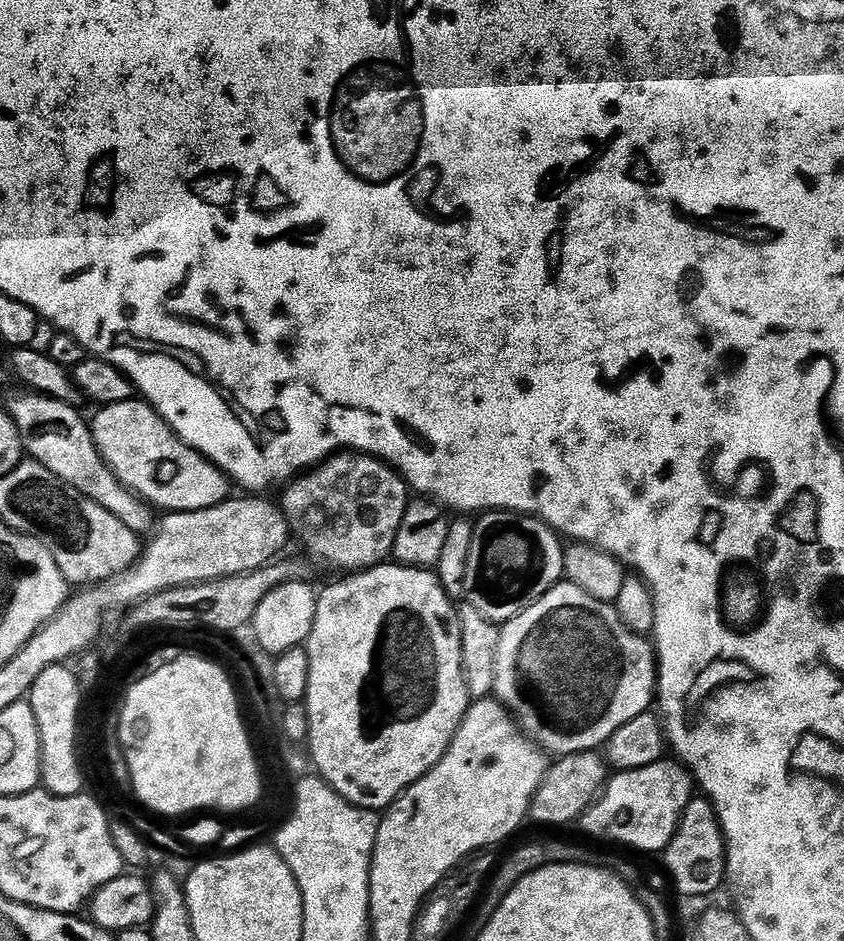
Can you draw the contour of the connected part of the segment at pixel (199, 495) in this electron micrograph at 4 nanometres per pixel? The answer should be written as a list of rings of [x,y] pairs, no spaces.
[[[133,398],[117,404],[105,404],[99,409],[96,417],[91,417],[90,427],[96,449],[104,457],[104,461],[112,468],[117,478],[131,492],[148,501],[157,509],[164,508],[169,512],[193,512],[206,510],[224,503],[229,499],[230,481],[217,464],[210,463],[198,450],[190,447],[185,440],[174,431],[156,409],[143,398]]]

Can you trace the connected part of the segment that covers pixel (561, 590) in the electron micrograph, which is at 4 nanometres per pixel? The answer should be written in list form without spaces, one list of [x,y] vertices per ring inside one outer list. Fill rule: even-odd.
[[[561,582],[501,627],[498,666],[494,669],[495,699],[508,709],[517,728],[549,757],[603,749],[626,722],[653,707],[658,692],[656,650],[646,641],[623,624],[611,603],[586,594],[582,586]],[[532,688],[540,696],[532,696]]]

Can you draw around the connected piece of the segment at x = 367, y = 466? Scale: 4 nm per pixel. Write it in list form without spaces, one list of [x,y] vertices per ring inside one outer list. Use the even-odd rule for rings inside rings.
[[[351,450],[331,457],[311,474],[301,475],[283,496],[282,511],[288,517],[288,527],[295,539],[297,536],[304,543],[313,561],[321,560],[337,568],[340,574],[367,572],[393,555],[398,532],[412,501],[408,484],[396,469],[383,460],[377,460],[375,456],[365,456]]]

